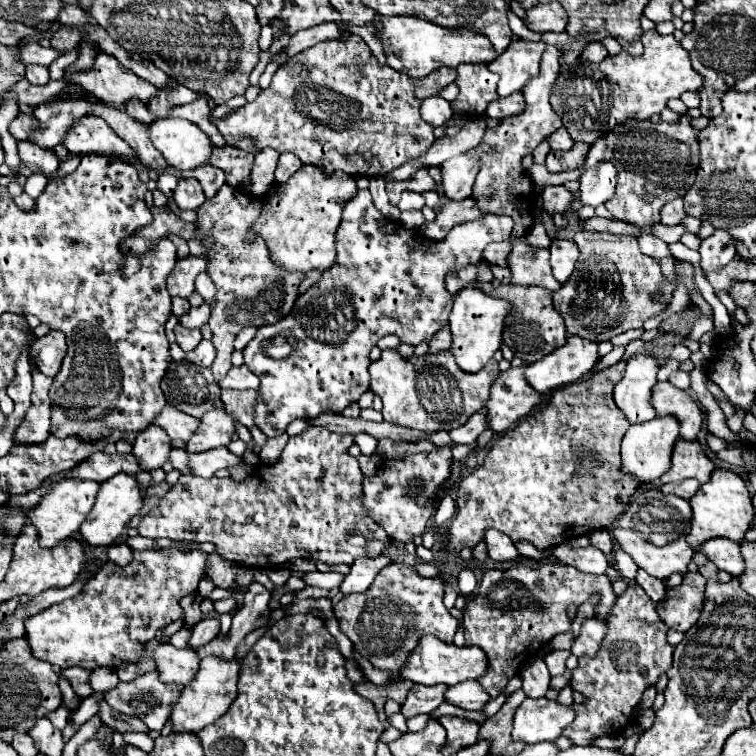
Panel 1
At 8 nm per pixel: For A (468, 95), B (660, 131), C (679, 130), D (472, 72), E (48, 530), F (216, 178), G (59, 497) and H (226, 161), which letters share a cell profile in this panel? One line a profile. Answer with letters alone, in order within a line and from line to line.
A D
B C
E G
F
H

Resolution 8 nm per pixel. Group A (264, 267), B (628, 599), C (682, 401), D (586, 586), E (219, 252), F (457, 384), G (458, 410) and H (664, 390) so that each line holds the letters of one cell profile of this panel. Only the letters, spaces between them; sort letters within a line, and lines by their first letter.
A E
B
C H
D
F G

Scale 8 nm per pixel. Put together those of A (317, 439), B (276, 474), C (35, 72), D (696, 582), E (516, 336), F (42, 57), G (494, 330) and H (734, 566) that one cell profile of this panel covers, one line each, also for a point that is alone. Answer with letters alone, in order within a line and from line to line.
A B
C
D
E
F
G
H

